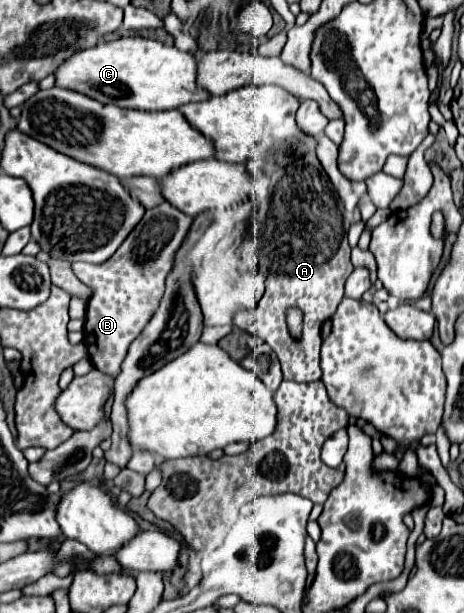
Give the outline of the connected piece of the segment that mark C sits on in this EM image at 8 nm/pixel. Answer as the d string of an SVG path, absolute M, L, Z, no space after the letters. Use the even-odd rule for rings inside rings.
M122 37L78 51L58 65L54 77L56 87L72 89L100 103L112 103L124 109L166 111L210 97L196 85L196 59L192 55L144 37Z

